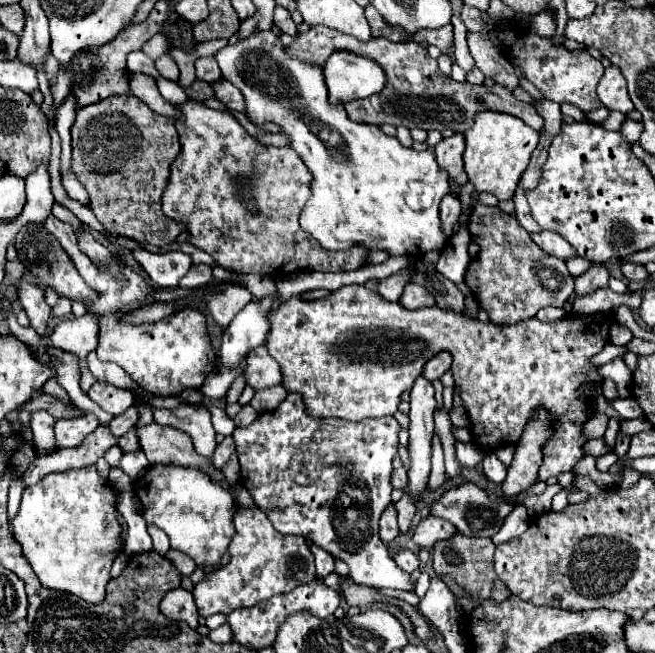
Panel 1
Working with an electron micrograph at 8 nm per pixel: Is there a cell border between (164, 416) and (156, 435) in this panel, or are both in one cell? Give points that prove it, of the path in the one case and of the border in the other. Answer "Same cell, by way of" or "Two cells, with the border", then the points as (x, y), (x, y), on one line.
Two cells, with the border (154, 422), (162, 426), (174, 427), (179, 429), (179, 431), (184, 431), (192, 439), (195, 451), (201, 457), (212, 460)

